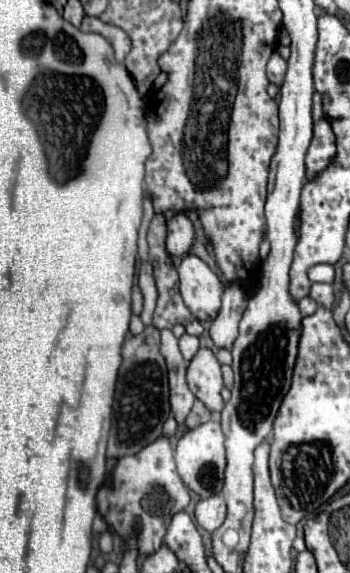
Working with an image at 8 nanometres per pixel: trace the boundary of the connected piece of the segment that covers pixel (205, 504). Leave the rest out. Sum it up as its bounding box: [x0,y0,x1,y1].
[195,495,227,533]

